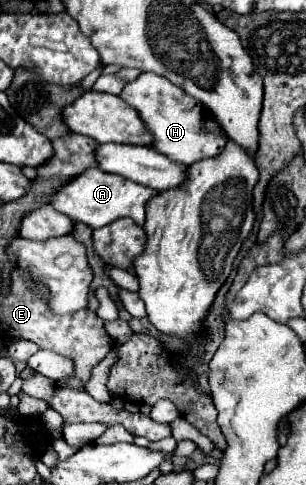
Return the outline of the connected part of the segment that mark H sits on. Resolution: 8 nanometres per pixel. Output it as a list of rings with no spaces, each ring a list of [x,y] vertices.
[[[141,73],[135,81],[127,83],[121,91],[121,97],[127,105],[131,105],[139,117],[143,119],[145,127],[149,129],[153,141],[149,147],[157,149],[159,153],[171,157],[177,163],[191,165],[203,157],[213,157],[221,149],[217,143],[217,135],[205,133],[203,121],[203,105],[189,97],[181,87],[169,83],[165,77],[155,73]]]

